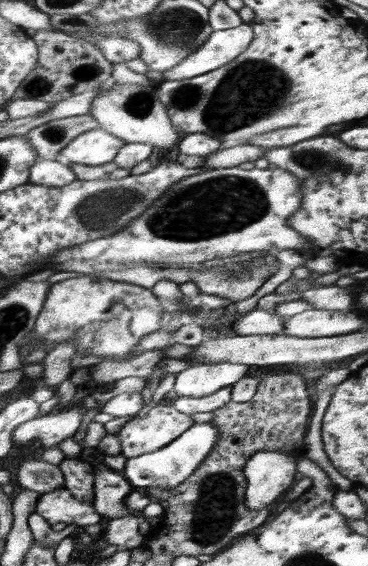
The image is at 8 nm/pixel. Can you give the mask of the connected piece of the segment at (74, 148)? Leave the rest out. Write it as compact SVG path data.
M97 128L78 135L57 155L59 163L68 165L70 162L89 164L90 166L113 162L125 140L111 135L104 129Z

